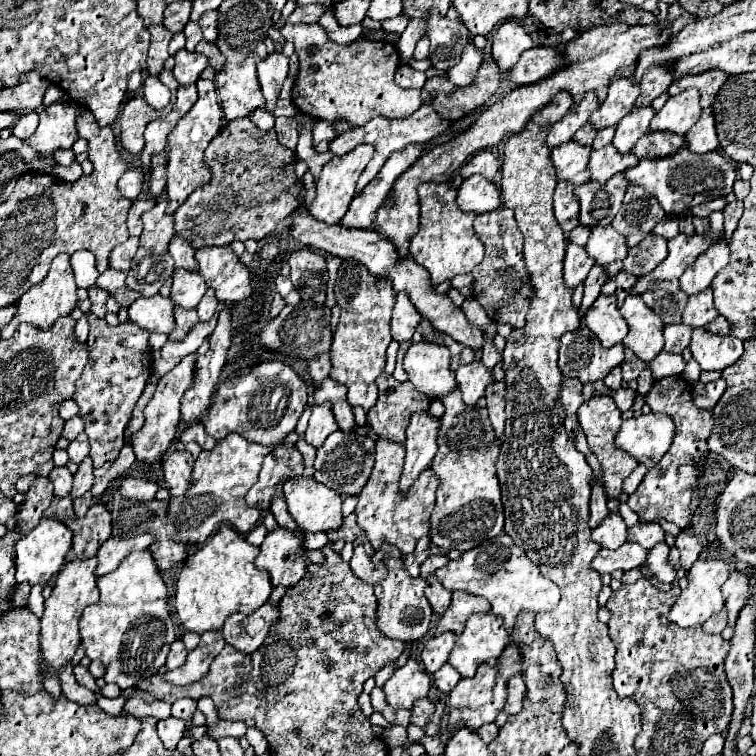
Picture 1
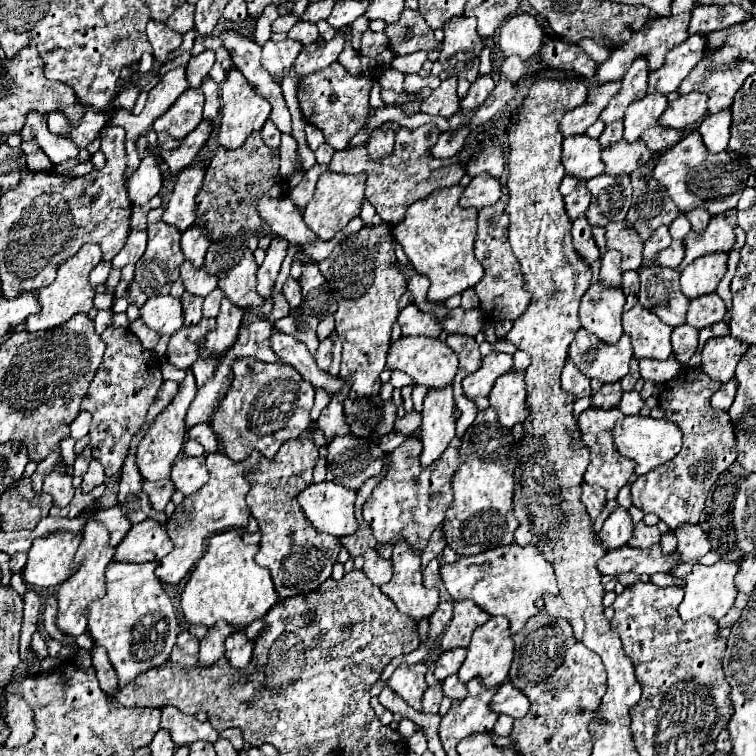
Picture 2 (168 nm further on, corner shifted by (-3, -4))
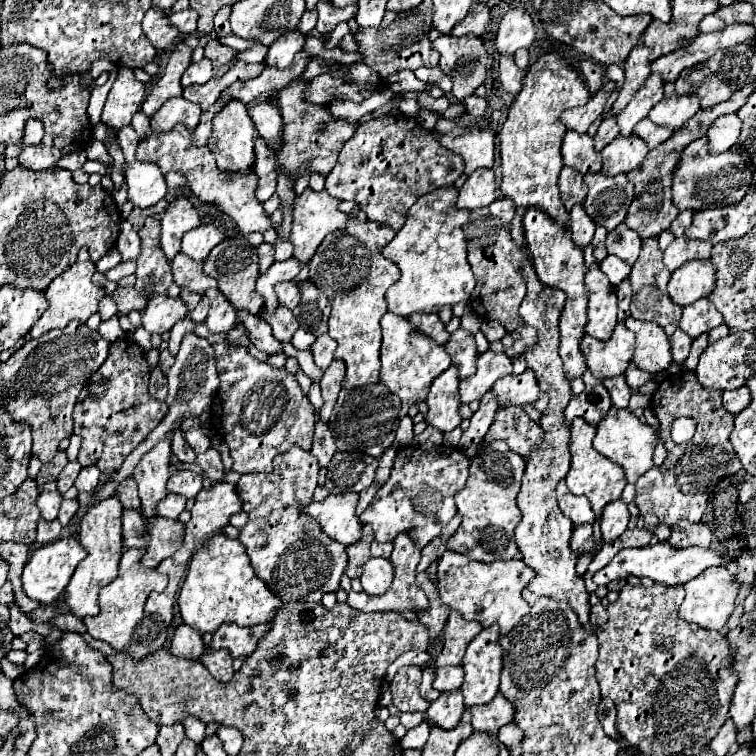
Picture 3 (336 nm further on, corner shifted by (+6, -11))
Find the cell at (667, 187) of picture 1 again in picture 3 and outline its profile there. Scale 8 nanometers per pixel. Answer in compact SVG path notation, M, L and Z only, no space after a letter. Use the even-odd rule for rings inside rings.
M705 137L695 139L693 143L689 143L683 149L681 159L671 173L671 177L673 177L673 185L671 185L673 205L679 211L683 211L683 209L703 211L703 209L727 207L727 205L739 203L751 185L751 175L753 175L751 163L737 149L729 149L721 155L711 155L707 151L707 139Z

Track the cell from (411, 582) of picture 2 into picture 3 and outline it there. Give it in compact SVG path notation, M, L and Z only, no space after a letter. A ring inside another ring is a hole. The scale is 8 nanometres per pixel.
M397 535L397 539L393 541L393 553L391 553L391 563L393 563L393 569L395 569L395 577L393 577L393 583L389 587L387 593L383 595L369 595L365 591L361 593L355 593L355 591L349 591L347 595L347 603L353 607L353 609L359 609L359 611L399 611L399 613L405 613L405 611L421 611L429 605L425 593L417 587L415 583L415 567L419 563L419 557L421 557L421 551L415 547L415 543L407 537L407 535Z

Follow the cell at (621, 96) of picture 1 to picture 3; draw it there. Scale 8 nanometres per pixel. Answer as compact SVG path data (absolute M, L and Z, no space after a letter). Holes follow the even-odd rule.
M635 47L629 57L625 59L625 83L619 91L617 101L613 103L609 115L617 115L629 101L631 97L637 93L637 89L645 83L645 79L649 77L649 51L647 47Z

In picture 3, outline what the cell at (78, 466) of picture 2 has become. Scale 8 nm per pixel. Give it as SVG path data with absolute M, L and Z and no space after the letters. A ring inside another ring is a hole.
M69 461L67 463L67 467L59 473L59 479L57 479L57 487L59 487L61 493L65 493L67 489L73 487L73 481L77 479L79 471L81 471L81 465L77 461Z

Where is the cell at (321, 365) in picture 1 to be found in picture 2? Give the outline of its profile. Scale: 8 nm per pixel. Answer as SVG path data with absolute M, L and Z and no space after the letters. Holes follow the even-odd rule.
M326 338L326 340L322 340L320 342L320 346L318 346L318 352L316 352L316 364L324 370L324 372L328 372L328 368L330 368L330 362L332 362L332 348L334 348L334 344L332 344L332 338Z

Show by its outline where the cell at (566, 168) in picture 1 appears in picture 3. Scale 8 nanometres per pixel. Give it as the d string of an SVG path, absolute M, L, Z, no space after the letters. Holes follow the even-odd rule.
M567 131L561 147L563 165L573 167L581 175L601 171L601 155L593 149L593 139L587 133Z

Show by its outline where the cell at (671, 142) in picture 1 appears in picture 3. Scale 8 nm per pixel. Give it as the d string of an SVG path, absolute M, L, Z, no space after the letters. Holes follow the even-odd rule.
M643 119L641 123L637 123L637 127L633 129L633 133L635 133L639 139L643 139L649 149L655 149L657 145L665 143L665 141L671 137L673 129L671 129L671 127L657 127L657 125L651 123L649 119Z

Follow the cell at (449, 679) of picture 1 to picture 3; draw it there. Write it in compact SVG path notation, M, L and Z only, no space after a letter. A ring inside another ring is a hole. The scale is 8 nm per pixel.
M459 689L445 691L431 703L425 719L443 729L453 729L459 723L463 709L465 709L465 705L461 699L461 691Z

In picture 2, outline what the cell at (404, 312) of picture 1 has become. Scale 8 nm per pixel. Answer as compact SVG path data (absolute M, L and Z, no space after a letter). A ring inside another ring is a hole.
M416 304L406 306L400 312L398 322L402 326L402 336L434 336L434 338L438 338L440 332L444 330L442 324L438 324L434 314L420 312Z

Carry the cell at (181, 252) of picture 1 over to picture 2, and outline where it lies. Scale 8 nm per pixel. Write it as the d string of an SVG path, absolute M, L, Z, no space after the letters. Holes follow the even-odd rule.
M190 226L184 234L182 234L182 252L188 260L192 260L192 264L196 268L202 268L204 264L204 256L206 250L210 246L210 240L206 236L206 232L200 226Z

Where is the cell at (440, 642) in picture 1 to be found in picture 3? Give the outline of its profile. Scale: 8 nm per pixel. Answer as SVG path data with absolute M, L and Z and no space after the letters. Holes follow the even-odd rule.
M461 665L441 667L435 671L433 687L437 691L453 691L453 689L459 689L461 683L463 683L463 667Z

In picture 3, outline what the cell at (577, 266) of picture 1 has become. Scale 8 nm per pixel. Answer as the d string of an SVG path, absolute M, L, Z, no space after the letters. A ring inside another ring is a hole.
M573 207L573 211L569 213L571 215L571 225L569 225L569 231L571 231L571 239L573 243L579 247L579 249L585 249L587 245L591 245L591 239L593 239L593 233L595 233L595 223L585 215L585 209L583 207Z

